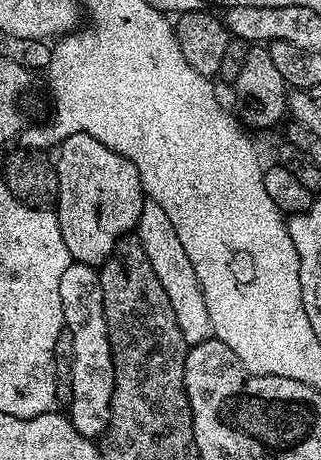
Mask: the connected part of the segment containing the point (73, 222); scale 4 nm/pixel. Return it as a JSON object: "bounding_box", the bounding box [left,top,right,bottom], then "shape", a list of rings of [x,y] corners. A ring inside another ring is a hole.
{"bounding_box":[56,132,147,266],"shape":[[[87,132],[72,134],[57,145],[56,167],[58,170],[58,203],[56,211],[60,222],[60,234],[64,234],[64,246],[68,246],[71,261],[91,266],[101,266],[124,236],[131,235],[140,222],[140,214],[147,202],[142,190],[140,174],[128,158],[108,150],[104,142],[89,136]]]}

